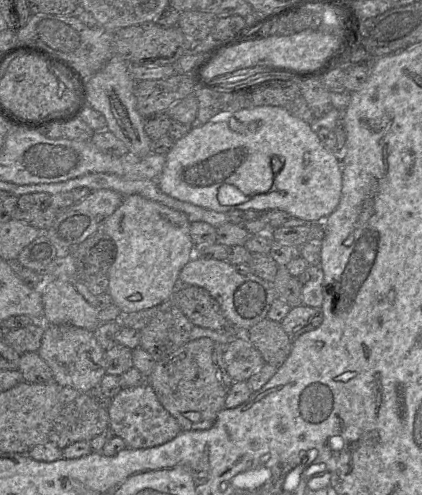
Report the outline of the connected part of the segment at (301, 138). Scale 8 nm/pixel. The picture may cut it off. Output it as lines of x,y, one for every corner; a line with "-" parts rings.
258,106
245,108
230,114
220,114
200,125
192,125
191,130
182,138
174,142
173,147
165,155
165,164
161,174
156,179
158,188
166,195
177,200
188,202
202,208
216,212
227,213
233,210
254,210
265,212
280,210
290,217
299,218
309,222
322,222
338,206
342,190
342,171
340,156
331,153
322,145
315,129
303,120
294,117
287,110
276,106

